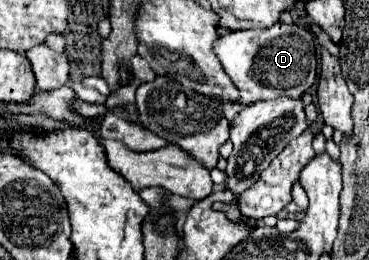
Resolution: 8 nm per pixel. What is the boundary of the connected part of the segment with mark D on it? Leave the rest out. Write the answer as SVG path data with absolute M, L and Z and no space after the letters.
M273 24L265 30L239 30L229 32L215 40L215 56L221 60L225 74L239 90L235 104L249 106L259 100L275 100L281 96L301 98L315 82L315 38L307 28L297 24Z

